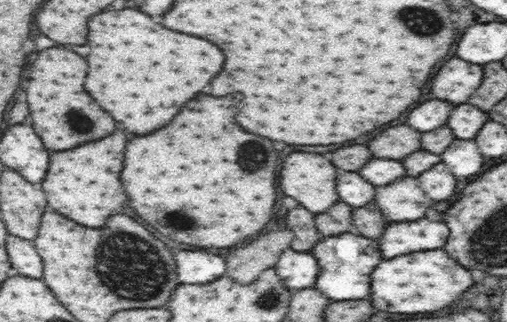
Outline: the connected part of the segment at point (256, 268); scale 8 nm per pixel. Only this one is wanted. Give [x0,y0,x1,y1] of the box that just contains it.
[226,231,294,285]

